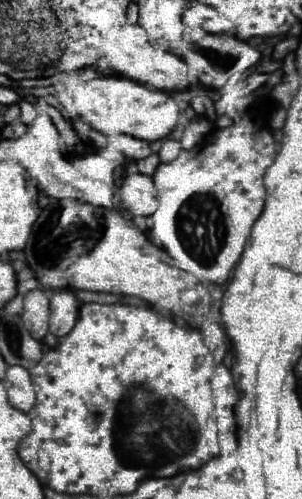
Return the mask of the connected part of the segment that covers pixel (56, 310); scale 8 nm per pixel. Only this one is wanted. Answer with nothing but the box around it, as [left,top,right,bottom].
[50,289,82,339]

